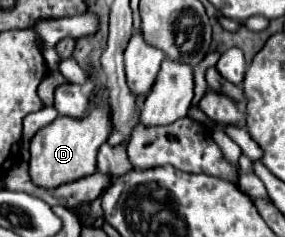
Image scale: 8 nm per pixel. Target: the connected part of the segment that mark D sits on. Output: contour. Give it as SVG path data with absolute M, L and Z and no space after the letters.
M105 86L101 88L103 102L89 104L89 110L83 118L59 116L45 128L41 128L31 140L31 160L29 160L29 176L37 186L55 188L63 182L73 182L83 176L91 176L97 170L97 154L103 142L107 142L111 134L111 110L105 102Z

